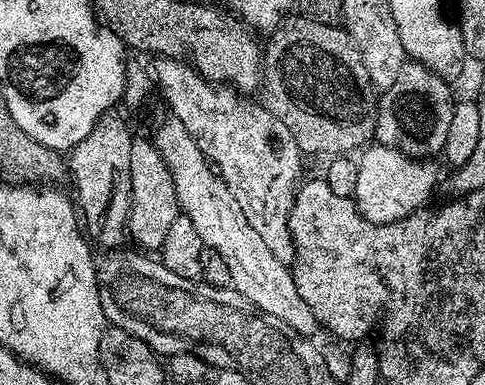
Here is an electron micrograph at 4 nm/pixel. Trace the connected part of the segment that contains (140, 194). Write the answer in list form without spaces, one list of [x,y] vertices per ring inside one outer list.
[[[132,139],[129,150],[129,174],[131,175],[131,213],[127,215],[127,231],[130,239],[136,240],[140,244],[136,245],[143,250],[151,250],[147,248],[162,249],[165,234],[169,234],[169,226],[173,226],[173,218],[177,218],[181,214],[181,209],[173,186],[173,178],[169,174],[169,166],[165,166],[161,154],[150,139]]]

